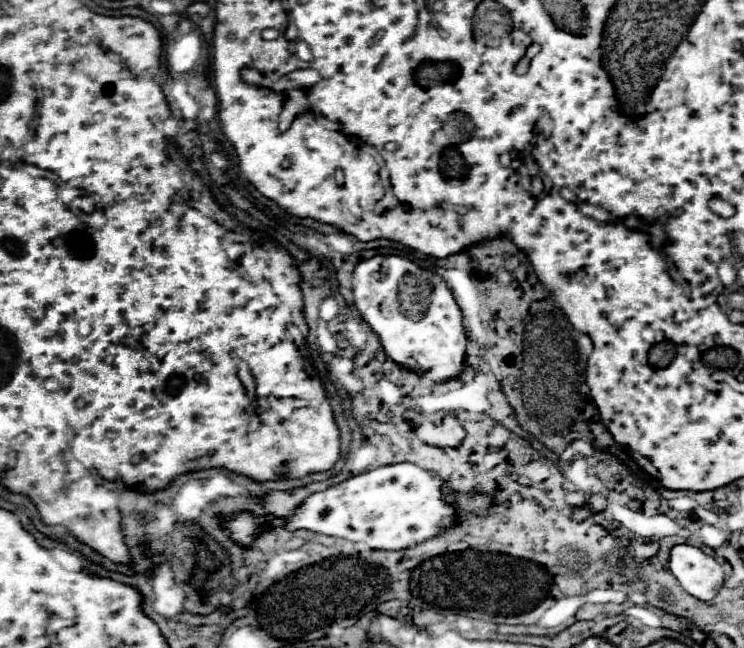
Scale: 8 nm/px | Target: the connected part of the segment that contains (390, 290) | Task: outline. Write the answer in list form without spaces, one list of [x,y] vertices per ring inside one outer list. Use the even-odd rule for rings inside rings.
[[[378,254],[358,262],[352,282],[358,312],[380,336],[386,354],[396,364],[418,372],[430,382],[456,378],[462,372],[466,356],[462,310],[442,276],[420,268],[404,256]],[[400,302],[402,310],[406,310],[404,314],[400,310]]]

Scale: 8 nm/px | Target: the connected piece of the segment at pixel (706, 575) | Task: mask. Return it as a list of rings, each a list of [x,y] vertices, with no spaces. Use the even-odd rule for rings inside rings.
[[[690,544],[672,548],[668,568],[678,578],[680,586],[698,600],[712,600],[724,584],[722,566]]]

